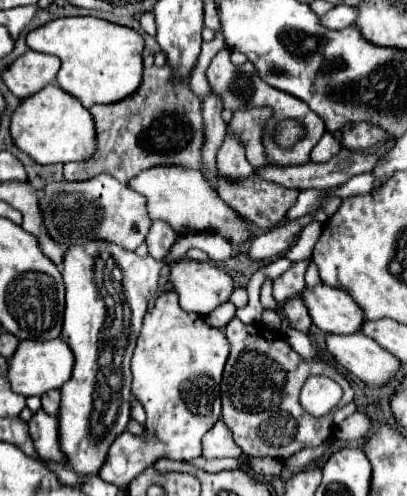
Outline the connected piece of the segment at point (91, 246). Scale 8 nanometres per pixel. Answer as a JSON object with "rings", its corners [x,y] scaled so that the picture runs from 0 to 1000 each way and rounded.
{"rings":[[[526,468],[442,476],[403,524],[334,516],[290,492],[216,488],[177,496],[157,512],[152,556],[162,577],[162,629],[152,681],[177,702],[187,734],[177,766],[152,778],[147,819],[147,899],[167,940],[187,952],[241,956],[270,895],[310,867],[319,847],[319,722],[349,661],[349,641],[383,593],[388,552],[403,532],[447,524],[467,500],[501,504],[521,524],[545,528],[570,516],[570,492]]]}

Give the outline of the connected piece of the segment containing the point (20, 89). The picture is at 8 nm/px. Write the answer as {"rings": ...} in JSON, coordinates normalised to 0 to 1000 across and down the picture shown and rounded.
{"rings":[[[69,101],[10,145],[5,157],[10,169],[25,177],[25,185],[59,202],[98,185],[113,169],[123,169],[138,157],[143,141],[147,117]]]}

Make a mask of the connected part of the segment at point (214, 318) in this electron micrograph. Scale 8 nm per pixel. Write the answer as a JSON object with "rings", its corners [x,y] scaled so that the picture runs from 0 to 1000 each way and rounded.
{"rings":[[[550,609],[550,613],[541,613],[526,629],[516,629],[501,645],[506,645],[506,653],[516,653],[516,657],[550,661],[550,657],[575,641],[575,633],[580,633],[580,617],[575,617],[570,609]]]}

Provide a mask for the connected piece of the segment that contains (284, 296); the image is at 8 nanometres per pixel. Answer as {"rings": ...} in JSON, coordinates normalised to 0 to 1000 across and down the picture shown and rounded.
{"rings":[[[762,524],[722,528],[717,540],[708,540],[688,560],[673,565],[673,601],[683,613],[698,613],[708,601],[732,597],[752,581],[747,552],[752,552],[757,532],[762,532]]]}

